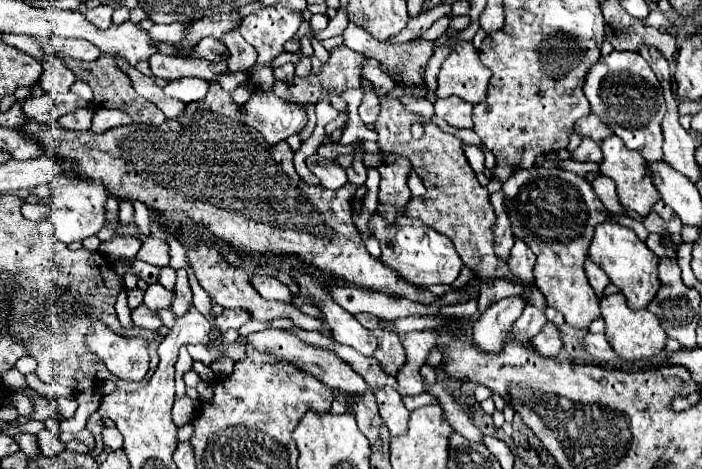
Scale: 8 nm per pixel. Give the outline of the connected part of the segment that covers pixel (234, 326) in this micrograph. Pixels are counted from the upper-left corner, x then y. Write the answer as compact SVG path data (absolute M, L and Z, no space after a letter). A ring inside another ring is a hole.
M223 310L221 316L215 318L215 326L219 330L239 330L239 326L247 324L251 320L251 316L247 314L247 310Z

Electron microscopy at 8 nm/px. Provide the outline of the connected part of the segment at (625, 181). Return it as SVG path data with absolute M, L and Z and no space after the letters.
M609 136L601 142L601 150L603 150L603 162L599 164L599 172L603 176L609 176L615 186L617 186L617 194L619 194L619 202L623 208L637 212L641 218L645 218L651 212L651 206L659 200L659 192L651 180L651 176L647 174L645 168L645 158L641 154L635 154L631 150L625 148L623 140L619 136Z

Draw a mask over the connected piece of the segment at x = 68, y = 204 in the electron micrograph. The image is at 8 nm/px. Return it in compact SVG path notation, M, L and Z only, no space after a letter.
M61 174L49 182L49 216L55 224L55 236L65 242L81 242L91 234L97 234L105 220L105 200L107 190L101 182L87 182L87 178L75 178L75 174Z

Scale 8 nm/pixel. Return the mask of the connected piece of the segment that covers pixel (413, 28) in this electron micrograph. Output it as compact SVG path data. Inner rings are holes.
M421 12L421 16L411 18L407 28L403 32L399 32L397 36L393 36L391 42L409 42L411 38L419 38L425 30L427 30L427 12Z

